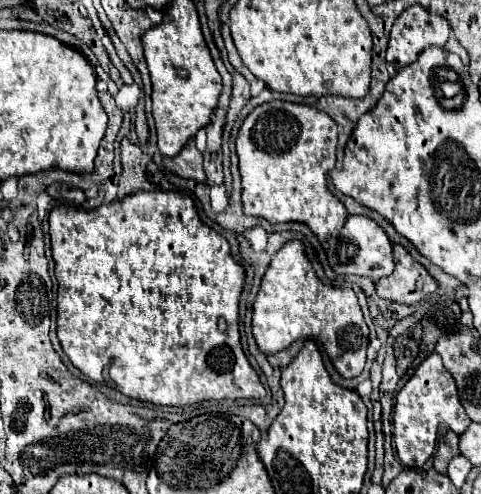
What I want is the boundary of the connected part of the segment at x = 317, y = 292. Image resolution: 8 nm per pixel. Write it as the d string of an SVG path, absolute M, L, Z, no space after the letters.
M302 240L286 242L272 258L254 300L252 332L264 354L276 354L296 340L318 340L324 344L332 364L344 378L354 378L364 370L368 348L368 326L352 288L322 284L306 254Z

